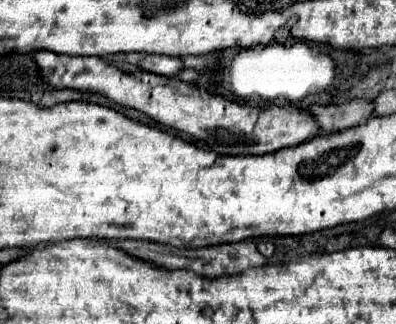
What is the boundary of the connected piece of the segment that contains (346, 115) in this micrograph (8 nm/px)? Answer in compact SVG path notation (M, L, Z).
M351 100L339 106L309 106L305 110L309 110L317 118L323 134L331 134L331 132L339 132L345 128L353 128L361 124L363 120L367 120L369 116L373 116L375 102Z

